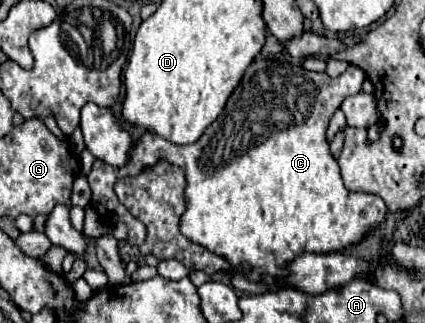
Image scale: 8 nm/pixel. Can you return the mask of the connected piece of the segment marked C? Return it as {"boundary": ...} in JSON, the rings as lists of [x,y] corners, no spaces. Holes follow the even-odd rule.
{"boundary":[[[255,59],[245,71],[233,95],[229,97],[223,113],[205,129],[199,141],[191,145],[175,145],[149,131],[131,149],[127,165],[111,167],[95,159],[93,169],[87,175],[87,181],[93,191],[91,207],[107,225],[113,225],[117,221],[125,223],[129,229],[131,245],[141,245],[147,235],[145,225],[121,205],[113,191],[113,185],[117,179],[143,173],[143,169],[147,169],[147,161],[155,163],[165,159],[171,165],[181,167],[187,177],[187,209],[181,217],[181,233],[193,243],[199,243],[211,253],[229,261],[231,273],[239,273],[255,283],[261,281],[265,275],[279,279],[289,275],[287,265],[303,253],[335,253],[349,245],[355,245],[363,241],[363,237],[377,225],[385,223],[387,205],[377,195],[353,193],[345,189],[339,163],[329,151],[327,127],[329,119],[343,103],[343,97],[361,93],[363,81],[365,73],[355,65],[349,65],[345,73],[331,79],[327,73],[313,73],[303,69],[301,65],[293,65],[287,61]],[[243,263],[247,263],[251,271],[245,273]]]}

